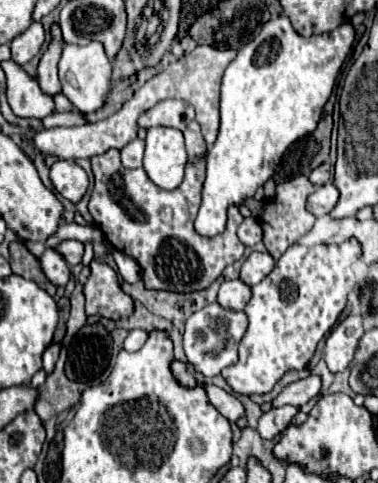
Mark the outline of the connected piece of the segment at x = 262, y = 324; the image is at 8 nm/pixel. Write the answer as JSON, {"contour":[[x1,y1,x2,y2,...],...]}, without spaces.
{"contour":[[350,239,342,245,292,245,284,251,284,255,276,261,274,269,252,289,252,299,248,301,244,313,248,317,248,329,240,341,238,349,238,363,226,367,222,377,232,387,234,393,240,395,254,395,254,393,268,393,276,381,294,369,306,369,310,359,314,357,318,341,332,329,338,315,346,307,348,293,356,287,356,277,352,271,352,263,360,259,360,243]]}

